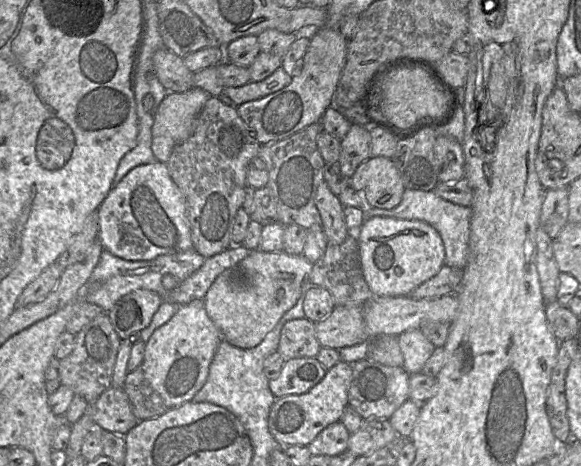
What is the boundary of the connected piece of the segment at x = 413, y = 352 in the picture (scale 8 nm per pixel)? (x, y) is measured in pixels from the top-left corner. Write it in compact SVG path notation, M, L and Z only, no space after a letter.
M420 329L408 330L402 333L398 340L404 357L403 368L409 374L420 373L433 354L435 346Z

